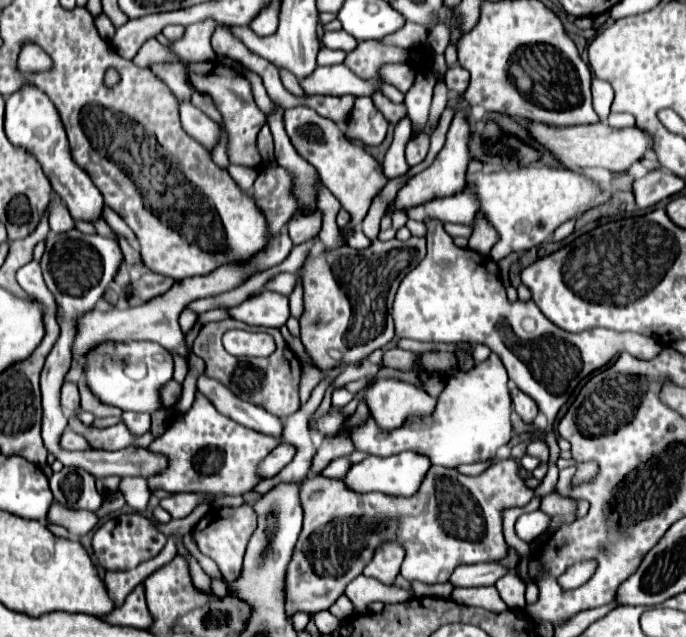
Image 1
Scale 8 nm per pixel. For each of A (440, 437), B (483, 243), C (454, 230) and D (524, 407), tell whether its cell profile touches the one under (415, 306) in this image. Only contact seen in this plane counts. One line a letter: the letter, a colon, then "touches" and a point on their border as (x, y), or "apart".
A: touches (503, 365)
B: touches (477, 251)
C: touches (446, 232)
D: touches (525, 393)

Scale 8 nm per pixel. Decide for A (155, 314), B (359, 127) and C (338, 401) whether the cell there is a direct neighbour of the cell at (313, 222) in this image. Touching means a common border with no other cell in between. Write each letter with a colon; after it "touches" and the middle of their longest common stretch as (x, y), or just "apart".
A: touches (288, 235)
B: apart
C: apart

